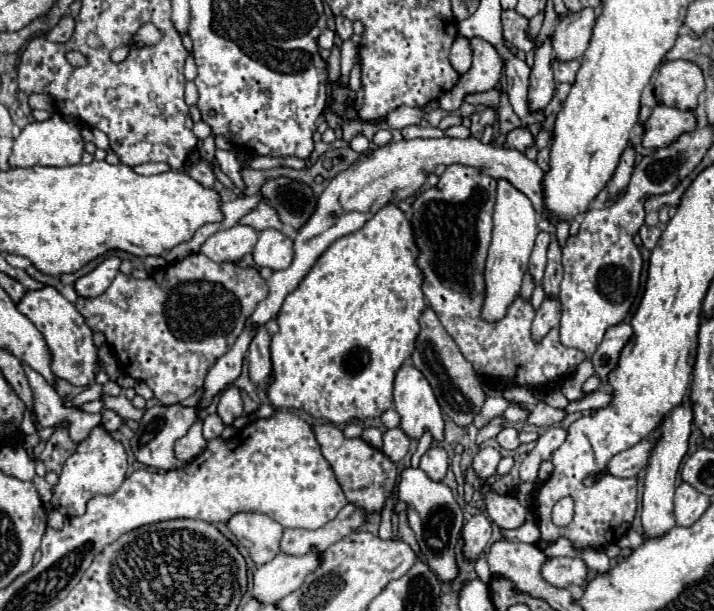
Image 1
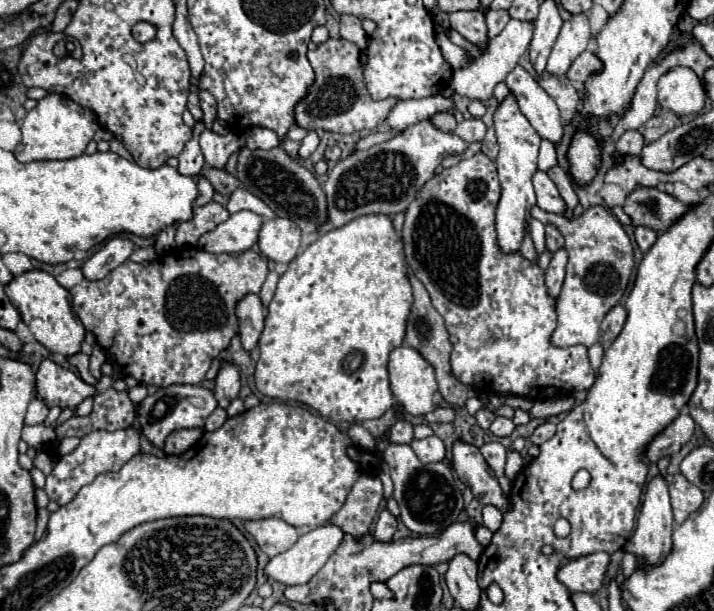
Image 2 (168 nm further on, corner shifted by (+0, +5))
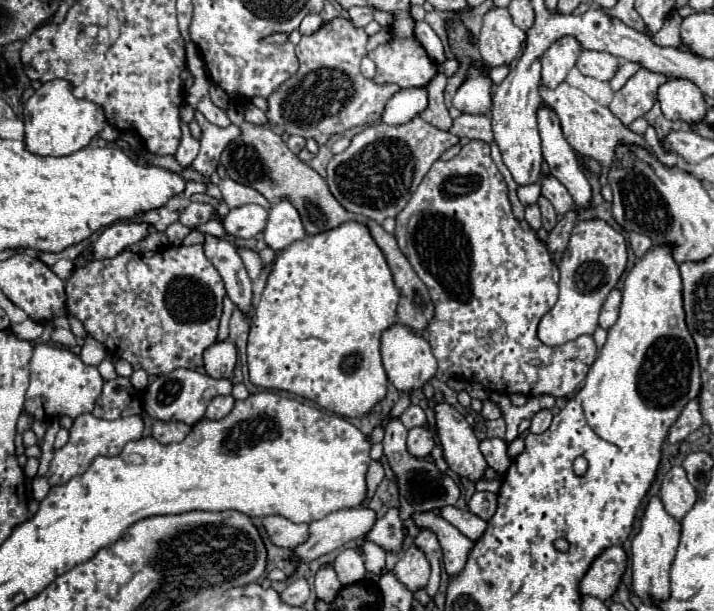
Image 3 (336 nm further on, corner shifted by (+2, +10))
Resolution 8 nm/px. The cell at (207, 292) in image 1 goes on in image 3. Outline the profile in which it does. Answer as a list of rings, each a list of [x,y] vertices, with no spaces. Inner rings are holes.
[[[170,245],[148,259],[146,255],[126,249],[112,259],[92,259],[66,279],[68,313],[78,317],[88,335],[104,343],[110,355],[128,361],[134,369],[144,369],[148,375],[170,373],[178,367],[202,367],[202,353],[216,341],[218,335],[224,295],[224,281],[206,259],[202,245]]]

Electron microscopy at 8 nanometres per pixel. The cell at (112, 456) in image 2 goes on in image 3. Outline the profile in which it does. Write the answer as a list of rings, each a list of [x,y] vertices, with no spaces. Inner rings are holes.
[[[84,413],[84,415],[76,417],[74,425],[70,427],[68,443],[62,449],[54,451],[54,459],[52,459],[50,469],[46,473],[48,483],[50,485],[62,485],[72,477],[82,475],[88,469],[88,465],[92,463],[92,459],[98,455],[106,455],[106,457],[118,455],[128,441],[142,437],[142,429],[144,429],[144,421],[140,415],[132,415],[132,417],[124,417],[124,419],[116,419],[116,421],[98,419],[92,413]]]

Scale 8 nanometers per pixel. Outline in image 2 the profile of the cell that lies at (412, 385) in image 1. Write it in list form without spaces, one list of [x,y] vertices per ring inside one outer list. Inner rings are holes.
[[[400,346],[390,352],[388,362],[390,388],[398,404],[412,416],[424,416],[436,410],[434,368],[410,346]]]

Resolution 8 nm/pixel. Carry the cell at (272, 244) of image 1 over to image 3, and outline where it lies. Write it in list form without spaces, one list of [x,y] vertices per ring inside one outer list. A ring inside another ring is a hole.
[[[284,199],[270,209],[268,223],[264,229],[264,239],[268,247],[272,247],[274,251],[280,251],[304,237],[306,233],[304,233],[302,219],[290,201]]]

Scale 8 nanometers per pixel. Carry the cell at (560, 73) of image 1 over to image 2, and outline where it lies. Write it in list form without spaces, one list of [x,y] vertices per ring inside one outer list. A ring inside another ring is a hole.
[[[582,52],[574,62],[572,66],[568,68],[566,72],[566,78],[568,80],[578,80],[578,82],[584,82],[590,74],[598,72],[602,68],[602,62],[592,54],[592,52]]]

